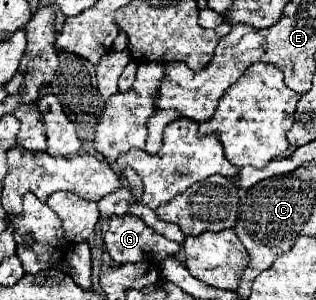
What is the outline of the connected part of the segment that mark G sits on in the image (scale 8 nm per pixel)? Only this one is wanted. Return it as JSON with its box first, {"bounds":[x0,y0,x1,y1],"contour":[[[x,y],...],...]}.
{"bounds":[105,215,181,263],"contour":[[[117,215],[109,219],[105,247],[117,263],[159,261],[181,251],[181,245],[161,237],[149,225],[145,225],[145,221],[133,215]]]}

